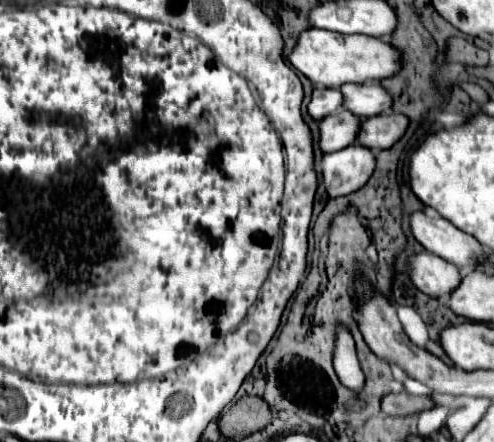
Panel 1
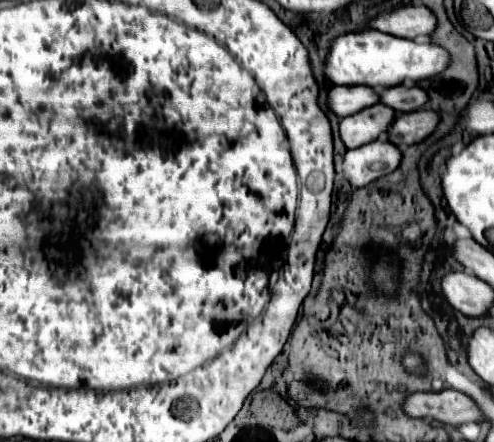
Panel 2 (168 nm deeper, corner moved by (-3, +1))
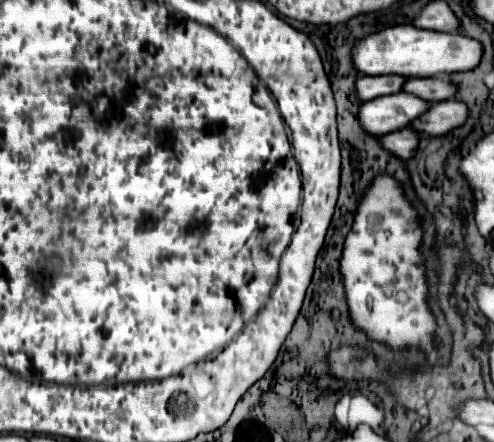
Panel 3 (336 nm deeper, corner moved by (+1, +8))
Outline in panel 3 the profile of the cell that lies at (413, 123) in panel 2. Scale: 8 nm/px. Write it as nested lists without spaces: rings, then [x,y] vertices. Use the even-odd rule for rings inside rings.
[[[453,98],[453,100],[431,104],[431,108],[421,118],[417,118],[411,126],[421,134],[439,136],[463,126],[467,118],[469,118],[467,104]]]

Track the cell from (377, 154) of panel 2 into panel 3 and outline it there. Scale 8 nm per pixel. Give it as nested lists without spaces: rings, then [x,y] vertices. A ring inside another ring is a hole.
[[[403,128],[397,132],[391,132],[387,136],[381,136],[381,144],[391,150],[395,156],[409,160],[415,156],[417,144],[419,144],[419,132],[415,132],[413,128]]]

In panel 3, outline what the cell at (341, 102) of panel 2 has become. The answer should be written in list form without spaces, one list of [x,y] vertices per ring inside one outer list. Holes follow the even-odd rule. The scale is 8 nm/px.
[[[361,76],[357,80],[357,92],[361,96],[361,100],[373,100],[377,96],[385,96],[385,94],[395,94],[403,90],[403,84],[407,82],[405,76]]]

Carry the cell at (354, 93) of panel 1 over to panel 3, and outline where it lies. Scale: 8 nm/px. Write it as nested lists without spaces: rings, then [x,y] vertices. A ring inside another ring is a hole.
[[[433,76],[433,78],[411,78],[405,82],[403,90],[425,98],[427,102],[441,102],[449,100],[457,94],[457,88],[451,84],[451,80],[445,76]]]

